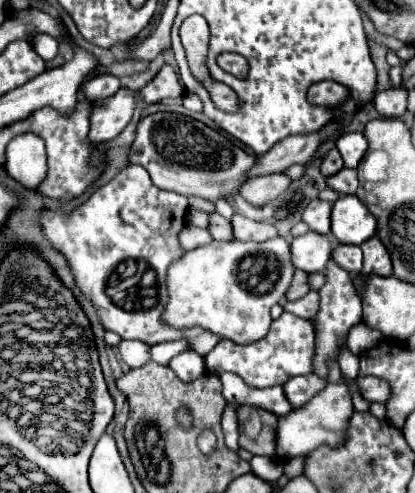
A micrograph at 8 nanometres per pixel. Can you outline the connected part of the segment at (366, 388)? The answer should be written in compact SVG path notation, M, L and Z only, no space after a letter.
M359 376L357 386L359 386L361 396L369 402L385 404L387 398L389 398L389 386L387 386L385 380L379 380L379 378L373 378L373 376Z

